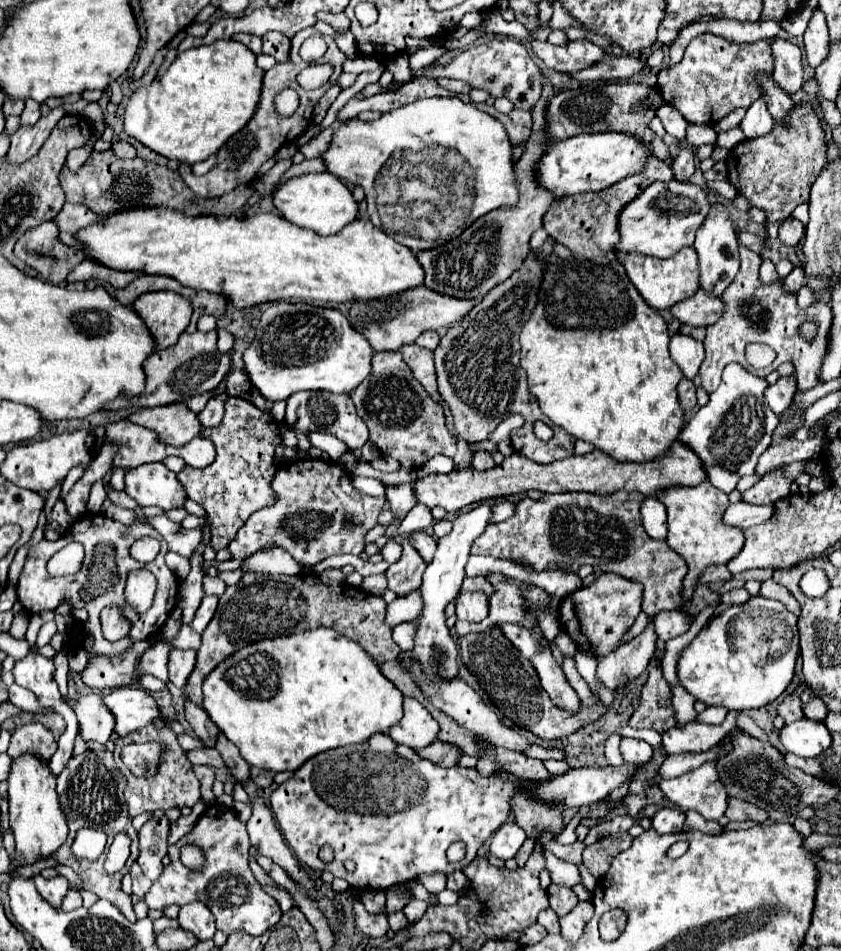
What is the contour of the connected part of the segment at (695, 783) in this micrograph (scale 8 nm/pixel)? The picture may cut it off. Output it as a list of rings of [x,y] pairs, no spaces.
[[[706,762],[674,780],[662,780],[660,790],[680,810],[696,810],[706,820],[720,820],[728,808],[728,794],[718,780],[714,762]]]

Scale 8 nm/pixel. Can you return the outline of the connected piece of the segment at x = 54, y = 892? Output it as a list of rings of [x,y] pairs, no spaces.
[[[34,876],[34,884],[36,890],[40,890],[40,896],[54,908],[60,908],[62,898],[68,892],[68,880],[64,876],[56,876],[56,878],[42,878],[42,876]]]

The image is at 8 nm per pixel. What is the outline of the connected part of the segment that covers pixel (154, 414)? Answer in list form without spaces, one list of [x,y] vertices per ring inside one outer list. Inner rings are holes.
[[[184,402],[146,408],[130,416],[130,420],[144,428],[154,430],[162,442],[174,448],[182,448],[192,438],[202,436],[202,430],[204,430],[204,426],[198,420],[198,414],[194,414]]]

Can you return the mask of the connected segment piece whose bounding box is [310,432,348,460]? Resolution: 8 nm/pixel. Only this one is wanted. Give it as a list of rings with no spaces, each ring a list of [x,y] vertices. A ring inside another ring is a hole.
[[[310,432],[310,440],[312,440],[312,446],[324,450],[332,460],[340,460],[340,456],[348,452],[344,442],[340,442],[336,436],[328,432]]]

